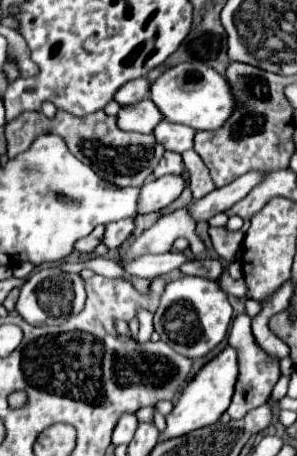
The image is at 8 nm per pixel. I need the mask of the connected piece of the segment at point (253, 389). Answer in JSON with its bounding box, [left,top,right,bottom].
[228,313,280,419]

